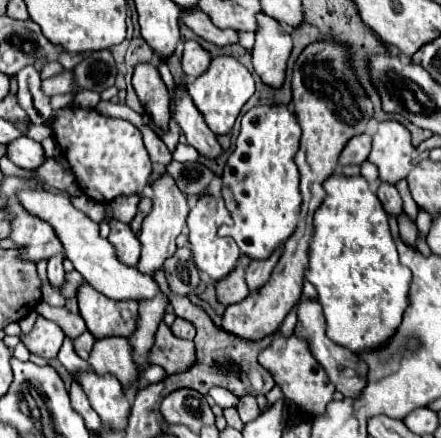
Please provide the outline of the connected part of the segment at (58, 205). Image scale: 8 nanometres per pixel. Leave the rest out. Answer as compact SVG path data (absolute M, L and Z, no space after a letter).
M33 189L33 191L21 191L19 197L21 197L23 207L29 213L33 213L53 225L57 237L61 239L61 243L65 247L65 257L75 265L75 269L85 277L85 281L89 285L93 285L99 293L107 295L109 299L135 299L135 301L157 297L161 293L157 281L151 275L145 275L137 267L129 267L129 265L117 261L115 247L99 235L99 225L95 221L91 221L85 213L75 209L71 205L71 199L65 193Z

